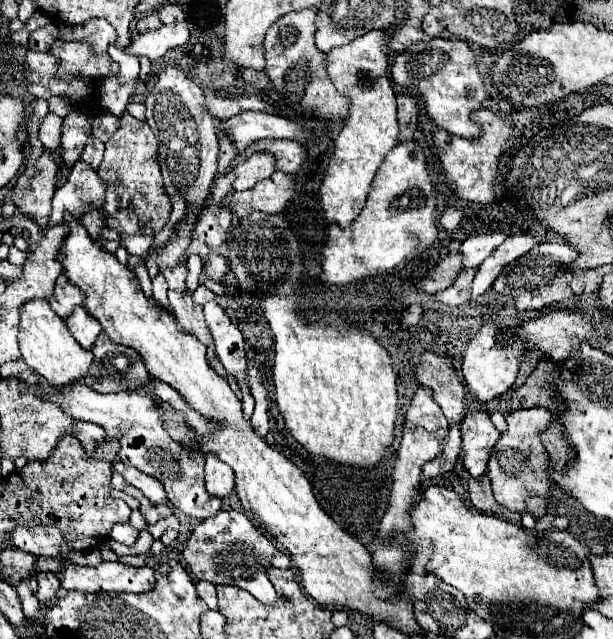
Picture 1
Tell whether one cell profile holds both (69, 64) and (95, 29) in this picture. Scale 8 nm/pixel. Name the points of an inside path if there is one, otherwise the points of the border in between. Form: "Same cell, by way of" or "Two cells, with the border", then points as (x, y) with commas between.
Two cells, with the border (59, 37), (63, 41), (88, 41), (93, 46), (94, 52), (96, 54), (102, 55), (107, 53)

